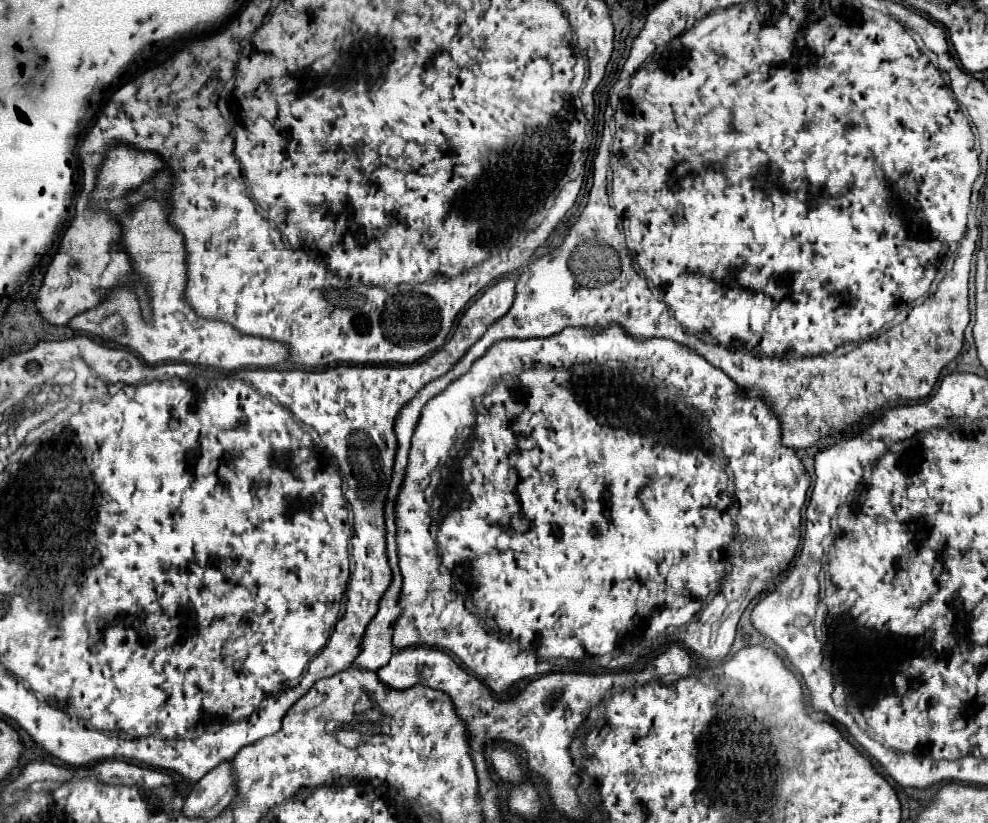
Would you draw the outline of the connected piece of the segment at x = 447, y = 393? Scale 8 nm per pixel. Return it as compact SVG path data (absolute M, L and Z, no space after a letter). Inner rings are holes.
M612 326L612 328L610 328L610 330L608 330L608 332L584 332L584 330L582 330L582 328L566 328L566 330L564 330L564 332L560 332L560 334L556 334L556 336L550 336L550 338L544 338L544 340L502 340L502 342L500 342L500 344L494 344L494 346L492 346L492 348L490 348L490 350L488 350L488 352L486 352L486 354L484 354L484 356L482 356L482 358L480 358L480 360L476 360L476 364L472 364L472 368L470 368L470 370L468 370L468 372L466 372L466 374L464 374L464 376L462 376L462 378L460 378L460 380L454 380L454 382L452 382L452 384L450 384L450 386L448 386L448 388L446 388L446 390L444 390L444 392L440 392L440 394L438 394L438 396L436 396L436 398L432 398L432 400L430 400L430 402L428 402L428 404L426 404L426 406L424 406L424 408L422 408L422 414L420 414L420 420L418 420L418 426L416 426L416 432L414 432L414 436L412 436L412 448L410 448L410 458L408 458L408 472L406 472L406 478L404 478L404 484L402 484L402 490L400 490L400 496L398 496L398 504L396 504L396 520L398 520L398 556L400 556L400 570L402 570L402 576L404 576L404 586L402 586L402 596L400 596L400 606L402 606L402 614L400 614L400 618L398 618L398 620L396 620L396 626L394 626L394 640L392 640L392 642L394 642L394 646L396 646L396 648L408 648L408 646L432 646L432 648L440 648L440 650L450 650L450 652L452 652L452 654L456 654L456 656L458 656L458 658L460 658L460 660L462 660L462 662L464 662L464 666L466 666L466 668L468 668L468 670L472 670L472 672L474 672L474 674L476 674L476 676L478 676L478 678L480 678L480 680L482 680L482 682L484 682L484 684L486 684L486 686L488 686L488 688L490 688L490 690L494 690L494 692L502 692L502 690L506 690L506 688L508 688L508 686L510 686L510 684L514 684L514 682L518 682L518 680L524 680L524 678L532 678L532 676L542 676L542 674L546 674L546 672L552 672L552 668L554 668L554 664L552 664L552 662L550 662L550 660L542 660L542 658L540 658L540 656L544 656L544 658L570 658L570 660L580 660L580 658L584 658L584 656L602 656L602 654L608 654L608 652L612 652L612 650L616 650L616 648L622 648L622 644L624 644L624 640L630 640L630 642L632 642L632 640L640 640L640 638L644 638L644 634L648 634L648 652L650 652L650 650L652 650L652 640L654 640L654 638L656 638L656 636L662 636L662 632L664 632L664 630L666 630L666 628L668 628L668 626L682 626L682 624L686 624L686 622L688 622L688 624L686 624L686 626L684 626L684 628L678 628L678 630L682 630L682 632L680 632L680 634L678 634L678 640L680 640L680 642L682 642L682 644L684 644L684 646L686 646L686 648L690 648L690 650L694 650L694 652L696 652L696 654L700 654L700 656L702 656L702 658L706 658L706 660L722 660L722 658L724 658L724 656L726 656L726 654L728 654L728 652L730 652L730 646L732 646L732 642L734 642L734 636L736 636L736 626L738 626L738 620L740 620L740 616L742 616L742 612L744 612L744 610L746 610L746 606L748 606L748 604L750 604L750 600L752 600L752 598L754 598L754 596L758 596L758 594L760 594L760 592L762 592L762 590L764 590L764 588L766 588L766 584L768 584L768 582L770 582L770 580L772 580L772 578L774 578L774 576L776 576L776 574L780 574L780 572L782 572L782 570L784 570L784 568L786 568L786 566L788 566L788 562L790 562L790 560L792 560L792 558L794 558L794 552L796 552L796 548L798 548L798 542L800 542L800 522L802 522L802 506L804 506L804 502L806 502L806 492L808 492L808 486L810 486L810 478L808 478L808 474L806 474L806 470L804 470L804 466L802 466L802 464L800 464L800 460L798 460L798 456L796 456L796 454L794 454L794 450L790 450L790 448L786 448L786 446L782 446L782 444L780 444L780 424L778 424L778 418L776 418L776 416L774 416L774 414L772 414L772 412L770 412L770 410L768 410L768 408L766 408L766 404L764 404L764 402L762 402L762 400L760 400L760 398L742 398L742 396L738 396L738 386L736 386L736 384L734 384L734 382L732 382L732 380L730 380L730 378L728 378L728 376L726 376L726 374L724 374L724 372L722 372L722 370L720 370L720 368L716 368L716 366L712 366L712 364L710 364L710 362L706 362L706 360L704 360L704 358L702 358L702 356L698 356L698 354L694 354L694 352L690 352L690 350L688 350L688 348L684 348L684 346L682 346L682 344L676 344L676 342L672 342L672 340L664 340L664 338L652 338L652 340L648 340L648 342L636 342L636 340L632 340L632 338L630 338L630 336L628 336L628 334L626 334L626 332L622 332L622 328L620 328L620 326ZM512 372L514 372L514 374L520 374L520 372L522 372L522 374L520 374L520 378L518 378L518 386L516 386L516 388L506 388L506 386L504 386L504 384L502 384L502 382L500 382L500 380L502 380L502 378L504 378L504 376L506 376L506 374L512 374ZM478 396L480 396L480 398L484 398L484 400L480 400L480 412L476 412L476 410L474 410L474 402L476 402L476 398L478 398ZM438 462L444 462L444 464L442 464L442 468L440 468L440 472L442 472L442 486L440 486L440 492L438 492L438 498L440 498L440 500L442 500L442 506L440 506L440 514L442 514L442 520L440 520L440 524L438 524L438 534L436 534L436 540L438 540L438 548L440 548L440 552L438 552L438 548L436 548L436 540L434 540L434 536L432 536L432 532L430 532L430 524L432 524L432 520L430 520L430 516L428 516L428 504L426 504L426 498L424 498L424 490L426 490L426 488L428 488L428 484L430 484L430 474L432 474L432 472L434 472L434 468L436 468L436 466L438 466ZM728 470L732 470L732 472L734 472L734 498L736 498L736 502L734 502L734 500L732 500L732 482L730 482L730 496L728 496ZM464 598L466 598L466 600L468 600L468 608L472 608L472 612L476 612L476 614L478 614L478 616L480 616L480 618L482 618L482 620L484 620L484 622L486 622L486 624L488 624L488 626L490 626L490 628L492 628L492 630L494 630L494 632L500 632L500 636L504 636L504 638L508 638L508 640L518 640L518 642L520 642L520 644L522 644L522 646L524 646L524 648L532 648L532 650L534 650L534 652L528 652L528 650L524 650L524 648L520 648L520 644L512 644L512 642L504 642L504 640L500 640L500 638L498 638L498 634L492 634L492 632L486 632L486 630L484 630L484 629L486 629L486 628L485 628L485 627L484 627L484 625L483 625L483 624L482 624L482 622L481 622L481 621L480 621L480 620L479 620L479 619L478 619L478 618L476 618L476 614L472 614L472 612L468 612L468 608L466 608L466 606L464 606Z

